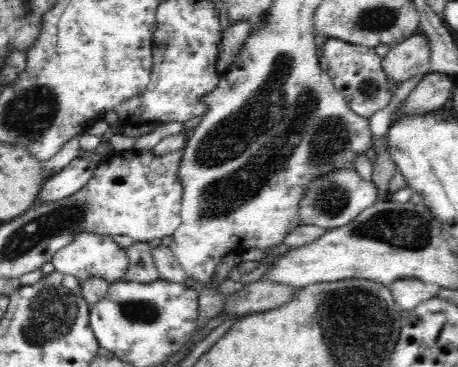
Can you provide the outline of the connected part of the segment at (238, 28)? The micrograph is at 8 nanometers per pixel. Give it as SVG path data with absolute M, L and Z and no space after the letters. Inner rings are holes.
M241 19L240 21L230 22L230 25L223 29L216 65L219 75L226 73L227 68L230 68L230 64L234 62L234 56L240 52L242 44L246 42L250 28L248 19Z

